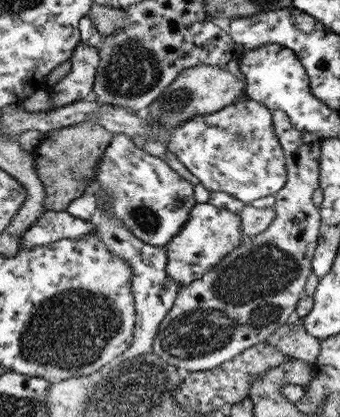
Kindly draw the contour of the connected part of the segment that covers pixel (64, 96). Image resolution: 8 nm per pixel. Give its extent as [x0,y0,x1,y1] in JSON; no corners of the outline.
[48,43,100,110]

